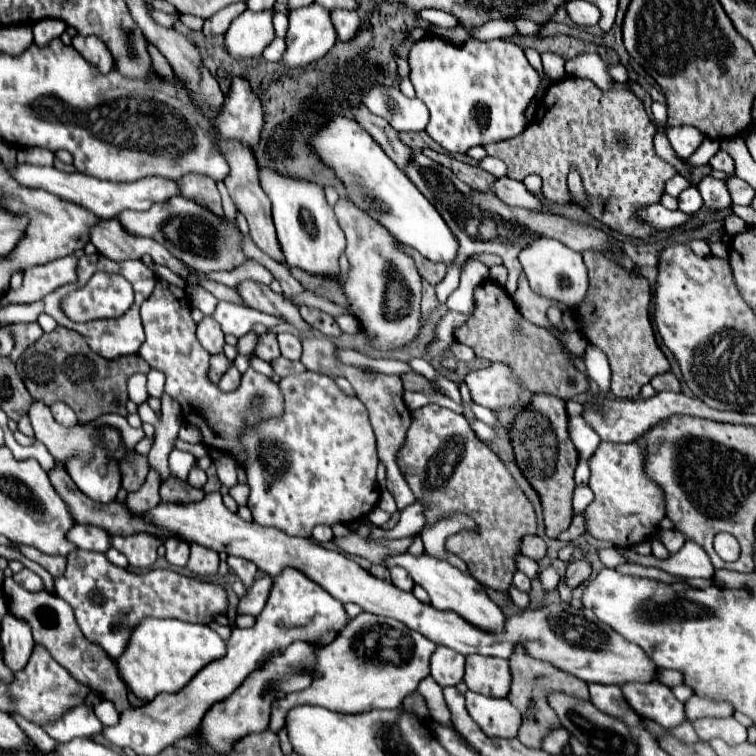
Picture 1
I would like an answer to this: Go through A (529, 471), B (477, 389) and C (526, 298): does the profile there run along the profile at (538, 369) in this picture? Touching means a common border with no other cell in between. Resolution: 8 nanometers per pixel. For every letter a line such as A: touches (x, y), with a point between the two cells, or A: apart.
A: touches (550, 394)
B: touches (511, 371)
C: touches (525, 316)

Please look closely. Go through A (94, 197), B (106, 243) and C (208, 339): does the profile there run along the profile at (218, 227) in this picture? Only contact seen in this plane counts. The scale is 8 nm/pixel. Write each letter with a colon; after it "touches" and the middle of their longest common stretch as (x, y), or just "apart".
A: touches (146, 209)
B: touches (155, 241)
C: apart

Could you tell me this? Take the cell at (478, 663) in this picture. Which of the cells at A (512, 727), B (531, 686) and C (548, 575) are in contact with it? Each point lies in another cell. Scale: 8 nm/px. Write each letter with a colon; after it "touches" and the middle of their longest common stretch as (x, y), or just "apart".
A: touches (485, 695)
B: touches (511, 675)
C: apart

